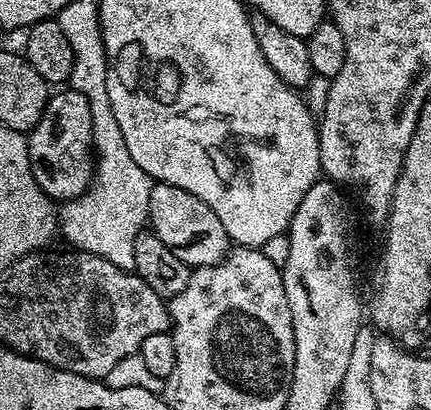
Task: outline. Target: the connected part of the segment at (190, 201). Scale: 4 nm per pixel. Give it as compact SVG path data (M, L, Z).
M154 183L151 187L149 228L185 265L218 265L232 248L224 223L216 219L216 211L196 195L188 195L180 187Z

